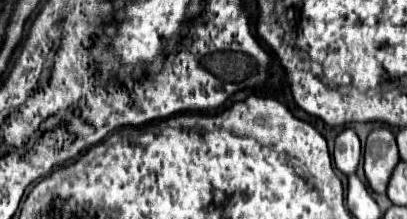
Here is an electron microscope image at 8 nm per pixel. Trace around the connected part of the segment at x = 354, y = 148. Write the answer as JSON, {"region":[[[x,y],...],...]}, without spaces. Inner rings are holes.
{"region":[[[345,129],[341,135],[337,135],[333,161],[335,167],[345,175],[353,175],[357,171],[361,161],[361,145],[353,129]]]}

